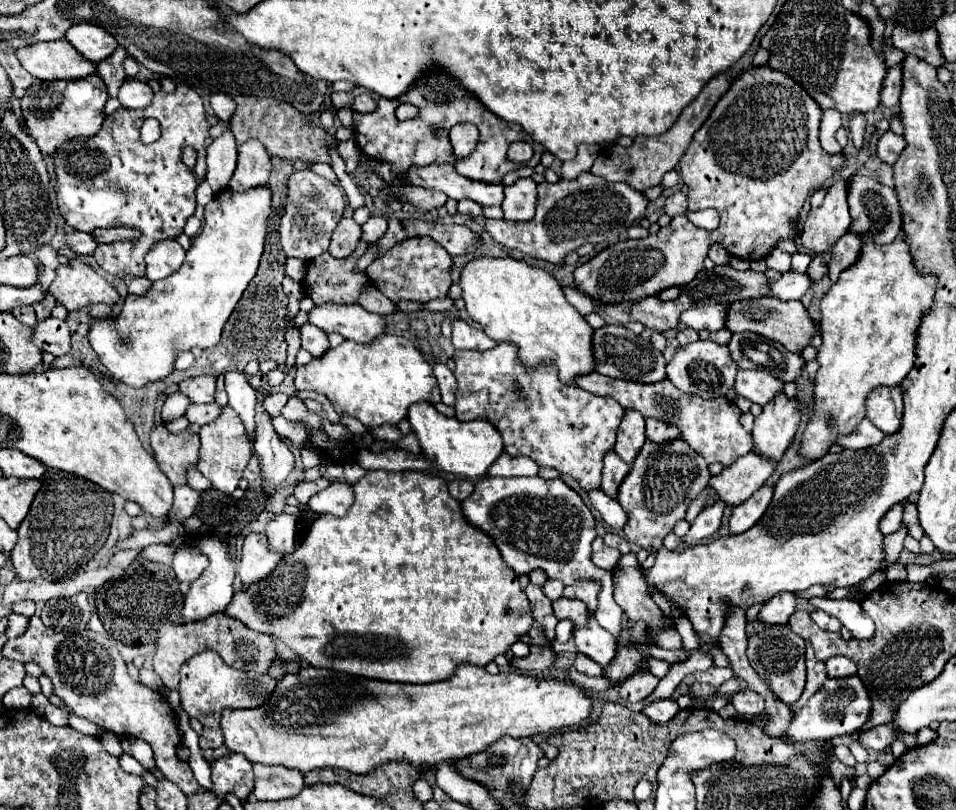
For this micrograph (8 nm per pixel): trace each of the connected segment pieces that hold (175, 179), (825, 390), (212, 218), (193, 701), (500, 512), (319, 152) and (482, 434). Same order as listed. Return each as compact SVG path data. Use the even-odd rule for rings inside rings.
M177 85L173 93L157 91L153 95L151 105L145 109L131 111L131 109L121 107L119 111L113 113L113 117L109 117L105 121L105 125L99 133L95 133L93 137L71 139L55 151L53 163L55 163L57 205L59 205L59 213L63 215L63 219L71 227L75 227L79 231L87 231L87 233L97 227L135 227L141 231L139 239L99 245L93 251L97 265L105 273L119 277L119 279L123 279L127 275L129 277L143 277L145 275L143 257L147 255L151 245L161 239L179 237L183 233L185 221L195 213L195 207L197 207L195 189L197 189L199 181L205 177L205 147L203 147L203 143L205 143L207 135L209 135L209 123L207 123L203 101L201 101L199 93L195 89L191 89L189 85ZM147 117L155 117L161 123L159 141L149 143L149 145L141 143L141 139L139 139L143 119L147 119ZM187 145L195 147L199 153L195 169L189 169L181 161L181 153L183 153L181 149Z
M903 233L895 237L891 245L875 245L869 237L863 237L863 257L859 257L857 265L851 269L845 269L837 283L829 289L829 293L821 299L821 339L823 345L817 351L817 363L819 371L815 375L813 383L813 395L815 395L815 415L807 423L799 455L815 461L829 453L831 445L837 443L841 435L849 435L859 421L865 417L865 399L871 393L871 389L879 385L895 387L907 373L911 371L911 365L915 365L915 329L919 325L919 317L927 311L927 307L933 301L935 293L935 277L923 277L915 273L911 253L907 249L907 243L903 241Z
M259 185L243 193L237 193L233 189L219 191L205 207L203 229L193 239L183 265L167 279L155 281L145 295L129 293L123 311L115 323L95 321L91 325L89 333L91 347L99 355L101 363L113 373L115 379L127 383L129 387L143 387L145 383L165 379L173 371L177 351L191 351L191 347L195 345L201 349L211 349L219 343L225 321L229 319L243 291L257 273L259 259L265 247L265 237L269 231L269 217L271 217L269 185Z
M203 651L191 657L181 667L181 681L179 681L179 693L181 693L181 707L189 711L189 717L205 715L203 721L203 733L199 735L201 749L217 749L223 745L223 733L219 729L219 715L225 707L233 709L255 709L269 701L277 687L277 679L273 679L269 673L263 673L259 677L249 677L245 671L229 667L219 653L215 651Z
M487 475L475 485L475 491L467 499L461 501L461 509L463 509L463 517L469 525L481 529L485 535L489 535L493 539L503 561L515 571L515 575L527 575L533 569L543 569L549 579L557 579L563 585L573 585L573 583L585 581L585 579L601 583L598 606L593 615L603 629L607 629L613 635L619 633L623 611L614 599L613 575L611 575L611 571L595 567L591 561L591 541L597 535L593 529L595 519L593 519L589 507L583 503L583 499L571 487L567 487L561 479L545 481L537 475L507 479L507 477L489 477Z
M237 97L237 109L230 121L230 129L235 133L237 145L245 143L247 139L259 139L271 155L281 159L301 159L301 161L321 161L331 163L327 155L327 143L335 143L321 127L317 127L311 115L297 111L293 105L285 101L277 101L273 97Z
M415 403L409 409L409 423L419 439L419 447L421 447L419 455L401 450L403 456L400 456L400 448L392 448L380 453L360 449L357 457L359 465L367 470L443 471L443 473L453 473L463 479L479 479L487 473L491 463L495 463L495 459L503 453L503 439L499 437L499 431L489 421L479 421L479 419L477 421L459 421L455 417L441 415L429 403Z

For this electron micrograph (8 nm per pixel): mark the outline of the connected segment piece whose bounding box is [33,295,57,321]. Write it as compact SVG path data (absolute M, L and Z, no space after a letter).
M45 295L41 301L35 303L35 313L37 313L37 321L43 321L47 315L51 315L51 309L57 305L57 301L51 295Z

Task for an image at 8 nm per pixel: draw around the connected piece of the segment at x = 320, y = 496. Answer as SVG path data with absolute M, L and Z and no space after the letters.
M333 481L327 489L315 493L309 499L309 509L315 513L331 513L331 515L345 515L355 501L353 485Z

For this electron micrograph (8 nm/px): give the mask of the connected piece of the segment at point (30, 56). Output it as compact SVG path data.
M67 39L35 43L15 51L21 65L41 81L55 79L83 79L95 73L95 65L79 57Z

